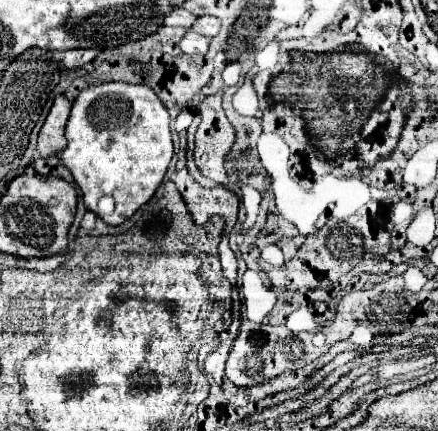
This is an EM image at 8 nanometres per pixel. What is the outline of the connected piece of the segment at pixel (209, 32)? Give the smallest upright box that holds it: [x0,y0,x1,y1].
[190,16,220,36]

